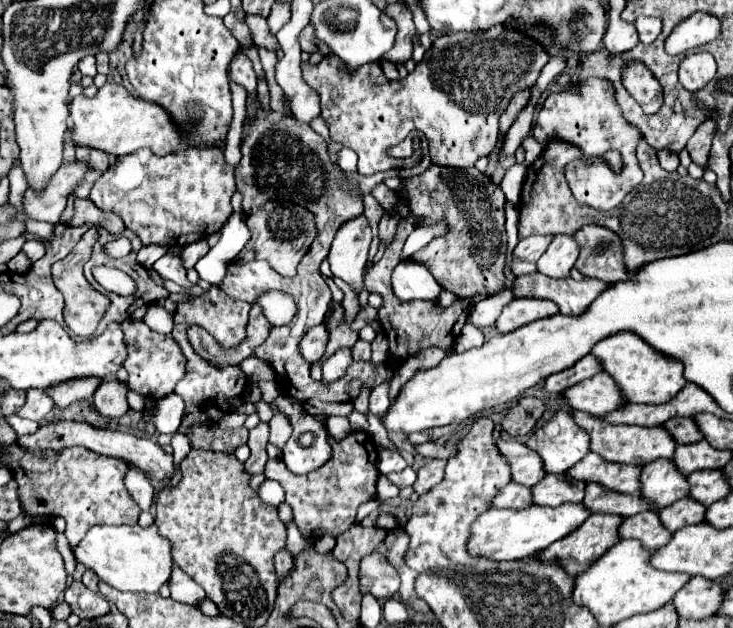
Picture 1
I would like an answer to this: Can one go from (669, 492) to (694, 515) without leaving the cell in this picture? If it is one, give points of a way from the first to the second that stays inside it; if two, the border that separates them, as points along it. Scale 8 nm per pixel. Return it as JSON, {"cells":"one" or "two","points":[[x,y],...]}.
{"cells":"two","points":[[657,510],[666,508],[668,505],[674,504],[677,500],[682,500],[683,498],[686,498],[689,495]]}

